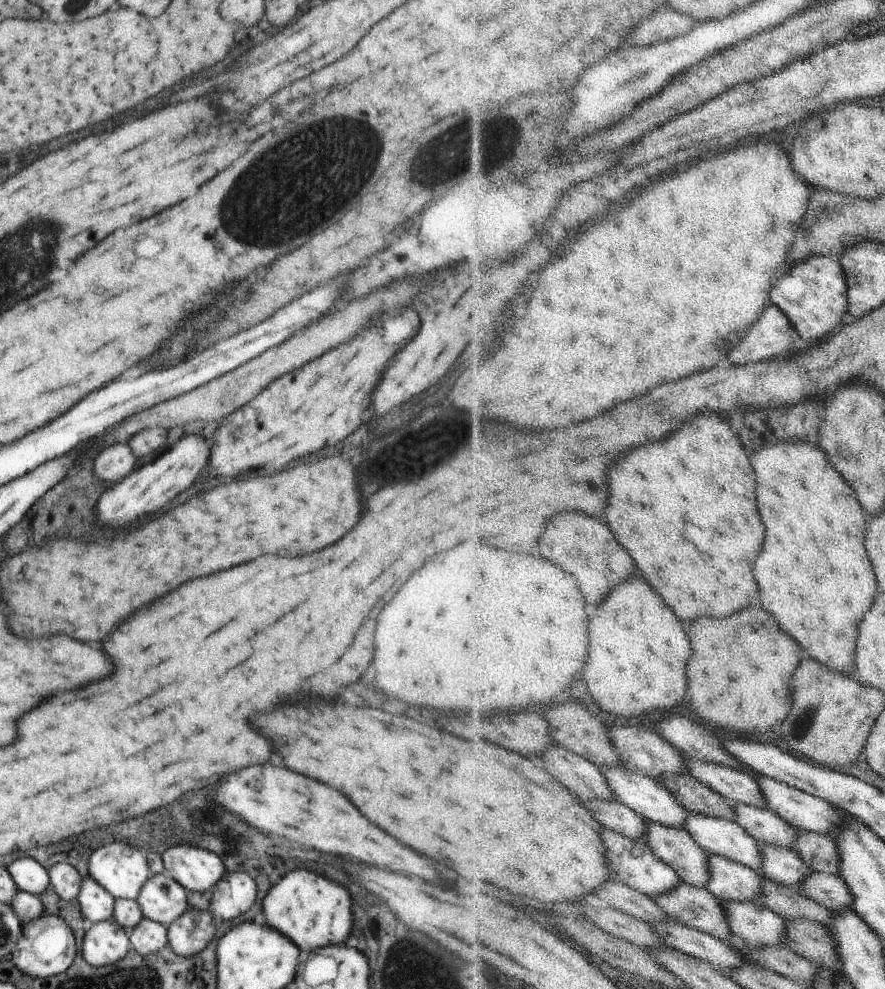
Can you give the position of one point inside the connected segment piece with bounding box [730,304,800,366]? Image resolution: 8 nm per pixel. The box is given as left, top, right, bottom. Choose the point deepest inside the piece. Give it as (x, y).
(774, 334)

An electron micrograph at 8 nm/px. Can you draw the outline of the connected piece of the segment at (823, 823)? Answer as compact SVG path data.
M751 771L751 774L755 779L756 776L759 776L757 781L764 793L767 808L770 811L774 811L776 815L780 815L784 820L787 820L792 826L806 829L808 832L829 834L834 840L838 835L841 835L843 831L841 826L845 825L846 821L849 821L849 819L845 818L846 814L844 811L836 808L835 805L827 800L812 796L809 792L782 782L777 778L756 774L754 771Z

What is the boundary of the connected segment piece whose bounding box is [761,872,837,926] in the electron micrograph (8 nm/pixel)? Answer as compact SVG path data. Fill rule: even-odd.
M765 872L762 876L765 878L765 891L761 900L776 914L786 918L788 922L804 917L829 926L829 922L835 917L837 912L814 902L794 887L776 882Z

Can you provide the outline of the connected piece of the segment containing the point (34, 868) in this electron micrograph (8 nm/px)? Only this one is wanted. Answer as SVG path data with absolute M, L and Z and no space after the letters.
M18 858L7 869L20 891L40 896L51 884L46 869L32 858Z

